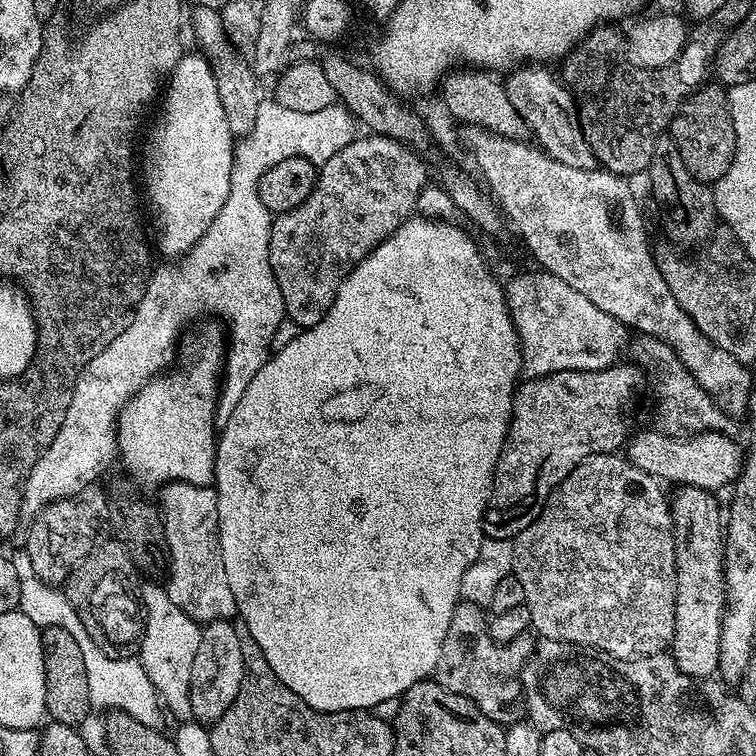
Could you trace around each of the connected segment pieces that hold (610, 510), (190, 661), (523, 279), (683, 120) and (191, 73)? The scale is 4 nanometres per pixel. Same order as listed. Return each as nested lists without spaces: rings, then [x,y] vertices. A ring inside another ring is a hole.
[[[603,452],[597,456],[589,456],[553,490],[544,504],[542,514],[538,514],[538,518],[530,522],[526,530],[515,536],[512,540],[512,575],[518,578],[518,582],[522,582],[522,590],[526,590],[524,602],[530,610],[532,628],[535,633],[539,633],[537,635],[541,639],[581,644],[584,648],[594,648],[597,652],[605,652],[607,656],[623,660],[633,660],[639,656],[659,656],[671,649],[675,620],[675,538],[670,506],[666,498],[664,502],[664,494],[660,488],[661,481],[646,474],[646,470],[638,470],[638,466],[634,466],[623,455]]]
[[[156,584],[143,585],[142,611],[144,636],[140,640],[139,659],[148,672],[150,682],[156,687],[167,715],[169,712],[176,722],[191,721],[190,666],[194,666],[201,625],[191,620],[178,606],[174,606],[161,585],[160,588]]]
[[[543,270],[535,271],[524,272],[504,284],[504,297],[508,299],[508,311],[512,314],[512,321],[520,339],[520,366],[523,375],[528,378],[539,378],[570,370],[593,372],[611,368],[617,363],[621,359],[620,351],[623,350],[624,343],[630,335],[629,329],[605,310],[600,310],[585,295],[578,293],[566,282],[562,282],[562,278]]]
[[[720,86],[708,87],[697,88],[685,100],[676,117],[672,119],[670,135],[682,162],[686,162],[686,170],[690,170],[690,174],[694,174],[698,182],[712,186],[722,178],[722,174],[726,174],[726,170],[730,170],[734,162],[736,139],[727,91]]]
[[[188,53],[183,55],[168,77],[164,90],[166,96],[158,116],[159,123],[151,130],[144,150],[144,178],[158,220],[160,248],[166,255],[176,258],[196,244],[225,204],[229,196],[230,170],[235,152],[234,137],[218,97],[212,65],[207,57],[200,56]]]

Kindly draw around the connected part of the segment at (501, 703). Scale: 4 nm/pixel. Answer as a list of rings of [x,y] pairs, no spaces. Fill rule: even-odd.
[[[457,604],[450,618],[450,630],[442,638],[442,650],[434,679],[446,690],[470,698],[486,718],[501,726],[515,724],[525,715],[524,691],[520,689],[520,672],[532,657],[534,640],[525,634],[514,638],[509,644],[495,644],[488,633],[488,620],[475,604]]]

